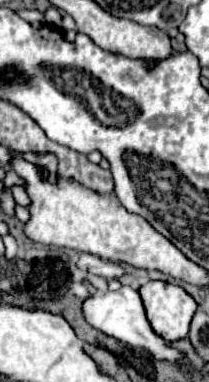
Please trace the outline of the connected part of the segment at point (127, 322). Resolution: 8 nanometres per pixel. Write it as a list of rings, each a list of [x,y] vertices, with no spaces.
[[[121,286],[121,288],[115,290],[115,292],[107,290],[107,292],[103,292],[103,294],[93,294],[93,296],[89,296],[89,298],[83,300],[81,310],[83,310],[83,318],[85,318],[93,328],[101,330],[103,334],[113,336],[113,338],[117,338],[117,340],[121,340],[121,342],[125,342],[125,344],[135,346],[135,348],[143,348],[143,350],[151,352],[157,360],[171,360],[171,362],[177,362],[177,364],[187,366],[187,358],[185,358],[179,350],[171,348],[169,342],[165,342],[163,338],[159,338],[159,336],[151,330],[149,322],[145,320],[145,310],[143,310],[141,296],[139,296],[139,292],[133,290],[131,286]]]

